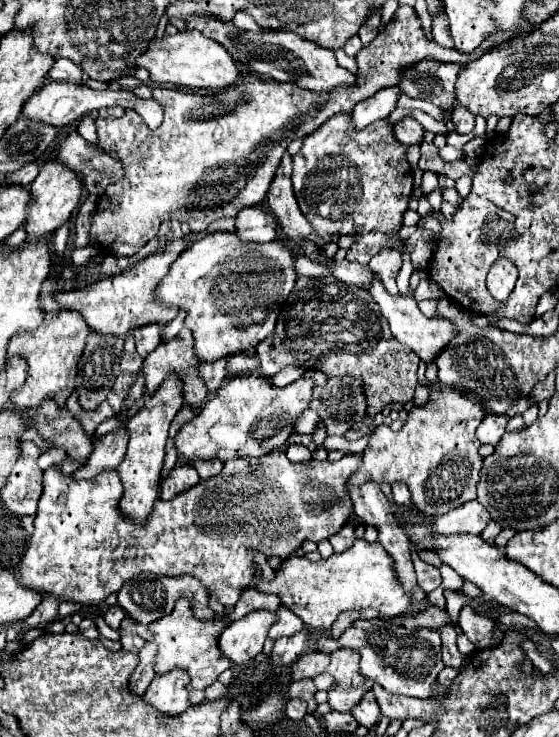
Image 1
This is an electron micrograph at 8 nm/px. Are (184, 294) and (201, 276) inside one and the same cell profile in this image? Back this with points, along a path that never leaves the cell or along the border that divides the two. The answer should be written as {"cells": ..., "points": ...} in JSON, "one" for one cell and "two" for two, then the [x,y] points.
{"cells":"one","points":[[189,279]]}

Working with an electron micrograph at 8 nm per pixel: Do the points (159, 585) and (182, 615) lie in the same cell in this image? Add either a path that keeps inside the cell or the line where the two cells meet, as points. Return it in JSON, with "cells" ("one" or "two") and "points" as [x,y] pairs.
{"cells":"two","points":[[148,626],[163,616],[169,615],[179,598],[188,598],[193,603],[193,610],[198,619],[210,620],[217,618]]}

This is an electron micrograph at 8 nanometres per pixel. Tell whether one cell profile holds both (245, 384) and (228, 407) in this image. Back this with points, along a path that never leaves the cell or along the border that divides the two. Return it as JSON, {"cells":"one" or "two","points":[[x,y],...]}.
{"cells":"one","points":[[237,398]]}

